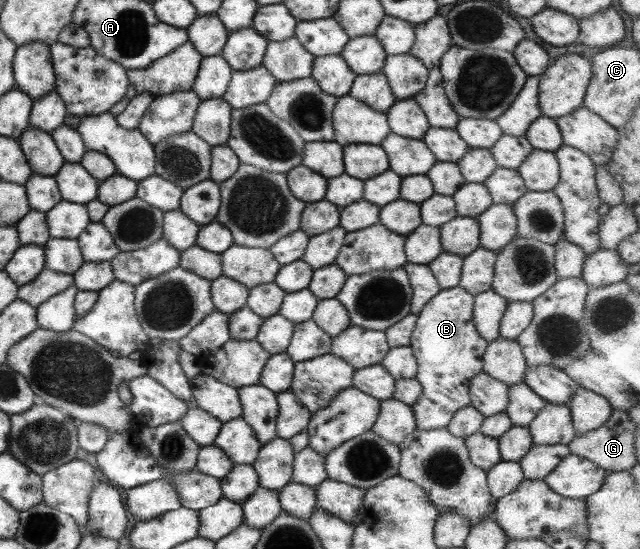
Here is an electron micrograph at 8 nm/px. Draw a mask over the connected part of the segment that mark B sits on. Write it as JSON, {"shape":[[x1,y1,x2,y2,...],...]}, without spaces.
{"shape":[[458,285,449,289,440,289,417,313,417,319,411,334,410,348,417,370,414,379,421,385,422,391,415,404,411,405,417,431,431,431,446,428,457,410,470,405,469,381,482,373,482,356,488,344,477,334,472,320,474,296]]}

